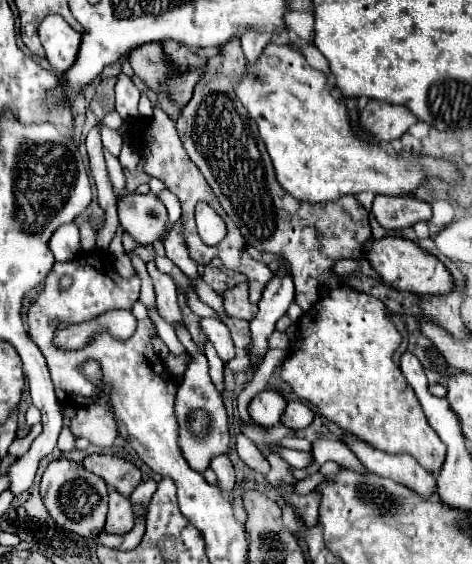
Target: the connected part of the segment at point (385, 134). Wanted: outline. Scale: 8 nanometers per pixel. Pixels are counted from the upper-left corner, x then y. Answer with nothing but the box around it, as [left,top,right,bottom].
[359,101,417,143]

